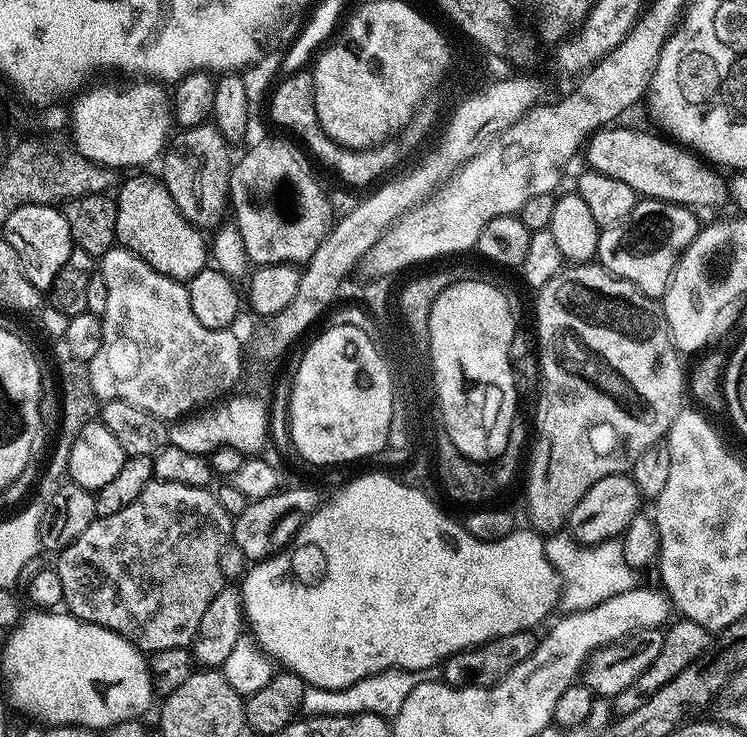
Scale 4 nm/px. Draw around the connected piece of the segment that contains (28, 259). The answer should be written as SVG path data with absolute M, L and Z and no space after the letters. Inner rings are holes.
M28 204L16 208L2 226L2 237L16 250L28 281L41 292L51 289L55 275L74 247L63 211L46 204Z

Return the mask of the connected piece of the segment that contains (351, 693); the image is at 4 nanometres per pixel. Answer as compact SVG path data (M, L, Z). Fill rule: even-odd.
M439 667L423 668L417 672L391 668L385 672L374 674L370 678L362 678L358 682L354 682L354 686L346 686L338 690L308 686L304 690L303 711L309 716L353 716L369 712L385 718L395 718L402 710L402 702L406 702L406 698L410 698L410 694L414 694L414 690L418 690L418 686L431 680L440 680L441 676L442 672Z

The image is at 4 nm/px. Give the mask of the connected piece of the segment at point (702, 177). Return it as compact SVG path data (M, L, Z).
M605 126L588 137L587 167L591 171L610 174L610 178L626 182L626 186L633 188L641 197L683 204L685 208L693 210L720 208L724 203L729 203L729 183L715 172L717 169L707 159L671 139L663 140L652 132L620 127Z

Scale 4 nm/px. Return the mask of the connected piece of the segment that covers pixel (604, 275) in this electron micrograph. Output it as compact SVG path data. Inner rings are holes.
M599 262L572 264L560 269L560 272L546 282L546 286L535 293L536 296L536 336L540 339L540 376L544 385L540 388L540 401L536 404L536 445L532 448L532 461L528 464L528 516L532 519L531 527L541 534L556 534L567 525L568 516L582 502L586 490L594 482L602 482L607 476L627 473L632 463L651 444L661 443L667 437L681 409L686 402L686 366L681 353L676 351L672 335L664 317L661 301L654 296L642 294L630 282L618 278L613 272L605 270Z

